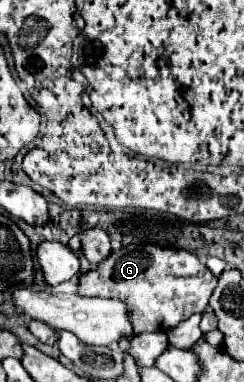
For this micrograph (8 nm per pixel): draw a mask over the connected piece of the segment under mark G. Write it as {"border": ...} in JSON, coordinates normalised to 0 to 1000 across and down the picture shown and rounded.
{"border":[[[529,636],[447,662],[398,704],[324,720],[324,772],[348,777],[471,777],[520,798],[553,872],[684,866],[791,819],[832,819],[889,746],[889,725],[807,678],[807,668],[652,647],[635,636]]]}

